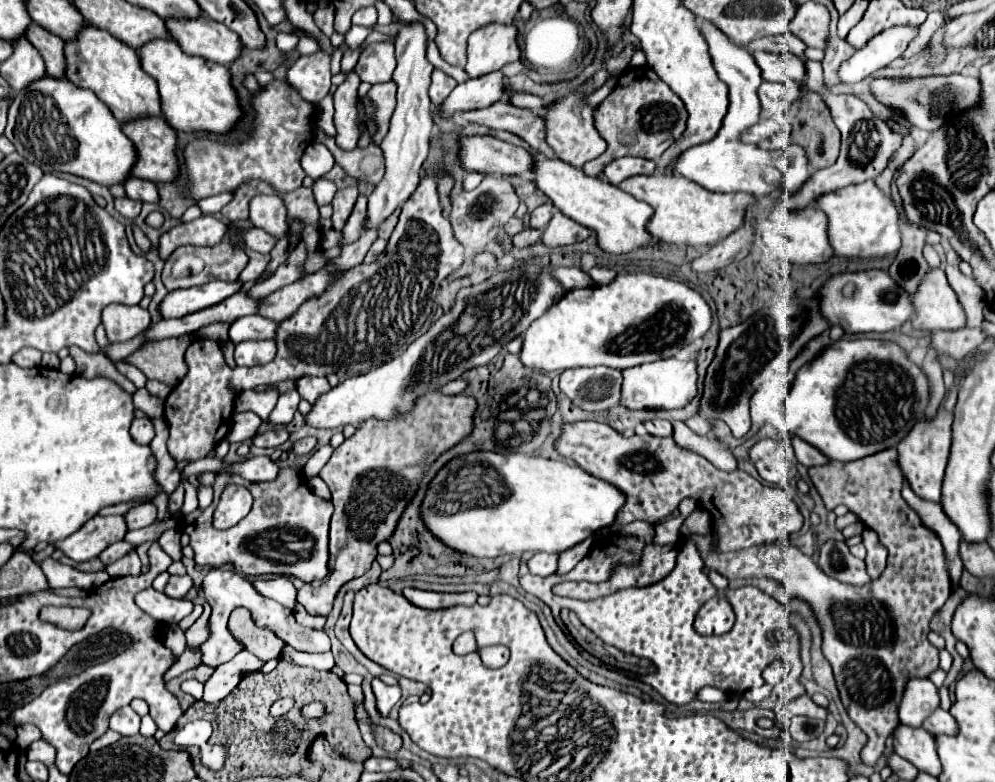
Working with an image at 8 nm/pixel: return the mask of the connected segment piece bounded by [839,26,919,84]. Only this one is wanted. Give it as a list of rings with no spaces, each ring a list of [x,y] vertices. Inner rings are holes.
[[[895,26],[871,38],[847,62],[841,64],[839,68],[841,82],[857,84],[859,80],[871,76],[879,68],[891,64],[907,50],[909,42],[917,36],[917,30],[919,26]]]

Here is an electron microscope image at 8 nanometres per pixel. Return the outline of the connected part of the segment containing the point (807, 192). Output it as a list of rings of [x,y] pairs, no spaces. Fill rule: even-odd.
[[[805,58],[805,66],[807,66],[807,90],[821,96],[821,100],[831,110],[835,126],[841,132],[841,154],[833,166],[813,172],[809,176],[809,180],[805,182],[805,186],[801,186],[801,190],[797,190],[793,196],[789,196],[789,208],[793,208],[793,210],[805,208],[807,204],[811,204],[815,198],[819,198],[825,192],[833,192],[833,190],[845,188],[849,184],[865,182],[869,178],[877,178],[887,168],[889,158],[897,152],[897,148],[903,142],[903,136],[893,132],[885,120],[877,118],[861,98],[831,94],[827,90],[827,86],[823,84],[821,62],[813,62],[813,60]]]

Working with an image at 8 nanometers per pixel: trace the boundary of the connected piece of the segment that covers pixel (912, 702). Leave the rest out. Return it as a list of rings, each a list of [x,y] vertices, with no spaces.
[[[911,678],[899,704],[901,724],[917,728],[935,708],[939,708],[937,686],[929,678]]]

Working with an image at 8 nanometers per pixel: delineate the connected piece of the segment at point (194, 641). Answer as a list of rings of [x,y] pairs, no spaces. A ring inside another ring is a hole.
[[[205,604],[205,610],[203,610],[201,618],[199,618],[187,632],[184,632],[189,646],[201,646],[201,644],[209,638],[208,624],[210,616],[211,608],[209,608],[209,604]]]

